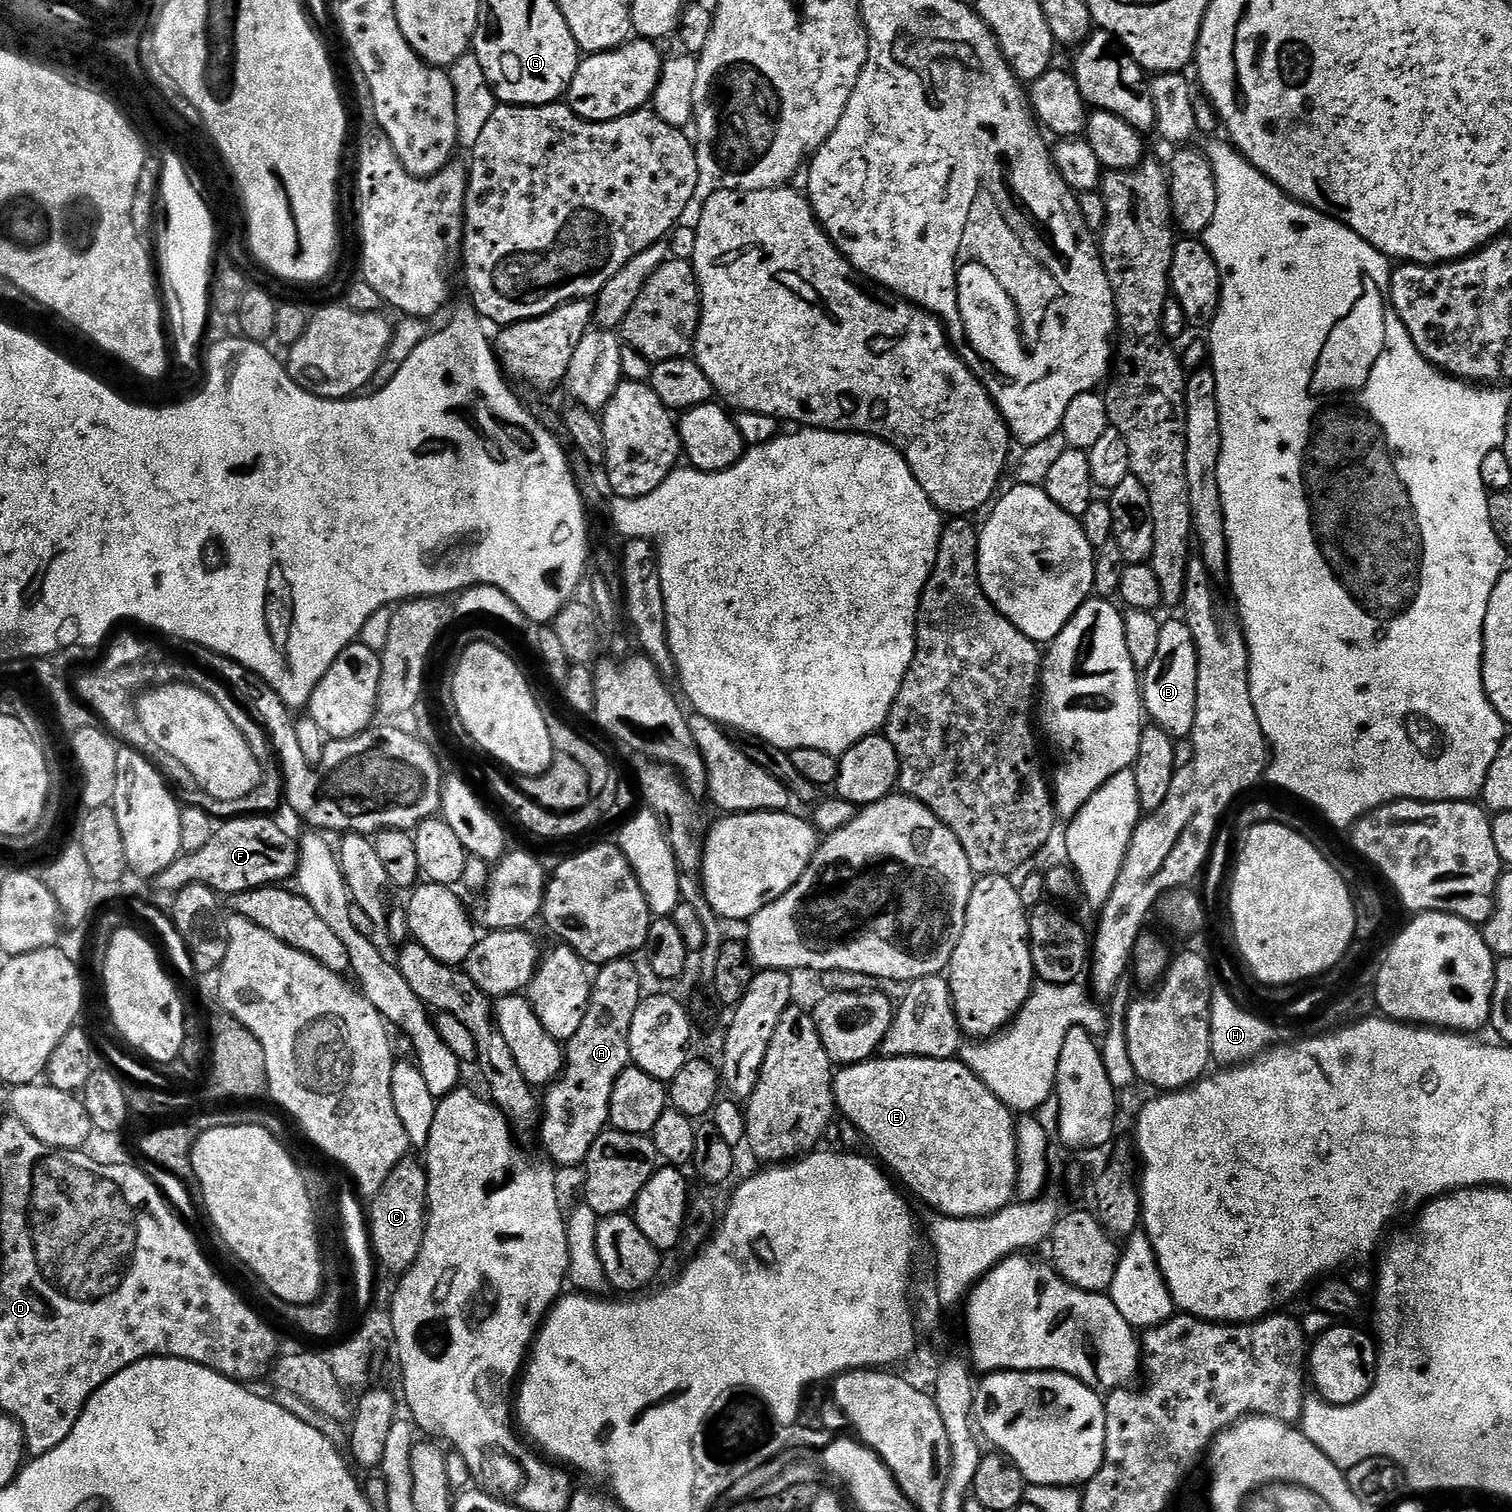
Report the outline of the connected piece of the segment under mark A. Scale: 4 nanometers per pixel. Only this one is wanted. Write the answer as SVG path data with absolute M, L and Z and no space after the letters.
M625 958L598 968L591 981L592 1004L582 1018L582 1026L578 1026L578 1034L567 1040L564 1048L564 1071L547 1085L548 1093L543 1093L539 1135L544 1136L544 1144L557 1165L583 1165L590 1146L609 1127L610 1094L618 1074L630 1067L630 1022L634 1022L634 1010L642 999L640 972L634 961Z

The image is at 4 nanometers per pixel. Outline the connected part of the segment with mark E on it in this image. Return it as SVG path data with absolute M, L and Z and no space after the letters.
M880 1056L871 1060L863 1060L857 1064L841 1067L835 1073L833 1092L836 1095L839 1115L856 1124L863 1139L876 1147L877 1153L875 1152L875 1155L887 1165L891 1175L897 1181L902 1180L912 1190L911 1195L913 1197L916 1195L918 1199L925 1200L931 1211L943 1216L964 1219L966 1217L992 1215L1013 1203L1014 1197L1017 1195L1016 1175L1019 1174L1019 1166L1016 1161L1016 1120L1014 1113L965 1066L963 1060L938 1056Z

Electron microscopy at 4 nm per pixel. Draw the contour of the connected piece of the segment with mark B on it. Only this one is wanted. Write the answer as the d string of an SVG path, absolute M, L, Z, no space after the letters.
M1183 619L1164 620L1160 625L1158 650L1154 662L1142 672L1142 699L1147 719L1153 725L1166 730L1173 738L1191 737L1194 730L1194 714L1198 710L1198 654L1194 634Z

